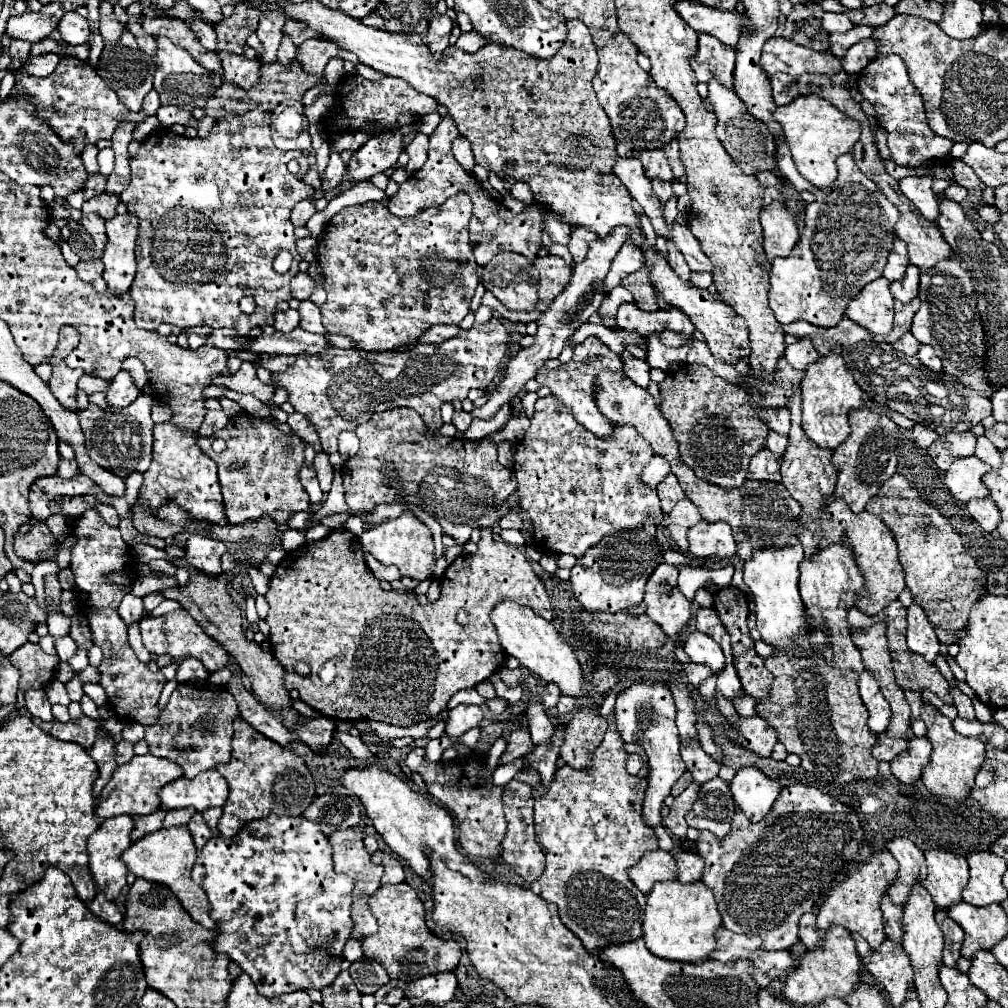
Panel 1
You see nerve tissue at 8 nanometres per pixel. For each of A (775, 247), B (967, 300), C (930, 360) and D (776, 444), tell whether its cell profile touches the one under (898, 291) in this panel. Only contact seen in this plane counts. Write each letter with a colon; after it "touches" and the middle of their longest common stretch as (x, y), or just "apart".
A: apart
B: touches (918, 284)
C: apart
D: apart

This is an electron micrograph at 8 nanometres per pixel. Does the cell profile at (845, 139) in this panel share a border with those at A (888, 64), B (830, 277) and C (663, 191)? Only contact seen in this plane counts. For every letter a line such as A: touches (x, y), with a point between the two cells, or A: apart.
A: apart
B: touches (836, 169)
C: apart

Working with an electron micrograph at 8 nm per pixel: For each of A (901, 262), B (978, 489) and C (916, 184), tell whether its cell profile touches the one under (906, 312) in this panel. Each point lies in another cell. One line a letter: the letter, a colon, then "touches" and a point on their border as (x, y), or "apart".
A: apart
B: apart
C: apart

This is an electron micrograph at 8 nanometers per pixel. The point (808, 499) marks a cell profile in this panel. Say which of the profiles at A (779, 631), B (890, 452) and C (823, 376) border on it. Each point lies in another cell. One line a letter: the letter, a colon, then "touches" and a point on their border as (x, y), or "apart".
A: touches (802, 547)
B: touches (835, 487)
C: touches (802, 426)

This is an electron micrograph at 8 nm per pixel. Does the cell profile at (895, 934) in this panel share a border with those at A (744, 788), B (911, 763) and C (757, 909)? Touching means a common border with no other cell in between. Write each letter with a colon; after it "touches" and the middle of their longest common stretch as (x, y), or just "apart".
A: apart
B: apart
C: apart

